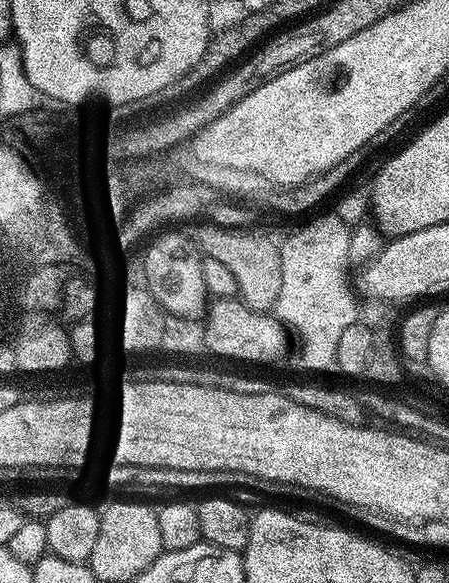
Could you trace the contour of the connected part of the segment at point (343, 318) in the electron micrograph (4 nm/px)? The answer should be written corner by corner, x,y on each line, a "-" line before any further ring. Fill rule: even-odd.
325,213
325,214
323,214
323,215
322,215
322,217
317,217
317,218
315,218
315,219
314,219
314,221
309,221
309,222
307,222
307,223
306,223
306,225
305,225
305,226
303,226
303,227
302,227
302,229
297,229
297,230
295,230
295,231
294,231
294,233
293,233
293,234
291,234
291,235
290,235
290,237
289,237
289,238
287,238
287,239
286,239
286,241
283,241
283,244
282,244
282,245
281,245
281,253
282,253
282,254
283,254
283,291
281,291
281,292
280,292
280,293
279,293
279,299
278,299
278,300
277,300
277,307
276,307
276,310
275,310
275,316
276,316
276,318
277,318
277,320
278,320
278,321
280,321
280,322
281,322
281,323
282,323
282,324
283,324
283,325
285,325
285,326
287,326
287,327
288,327
288,328
289,328
289,329
290,329
290,330
292,330
292,332
293,332
293,333
294,333
294,334
295,334
295,337
296,337
296,333
295,333
295,332
297,332
297,337
298,337
298,339
299,339
299,340
301,340
301,361
302,361
302,363
303,363
303,364
305,364
305,365
306,365
306,367
307,367
307,368
309,368
309,369
329,369
329,368
330,368
330,369
331,369
331,370
332,370
332,369
333,369
333,368
334,368
334,365
335,365
335,362
336,362
336,360
337,360
337,348
338,348
338,347
339,347
339,339
343,339
343,331
347,331
347,327
351,327
351,326
352,326
352,325
355,325
355,324
358,324
358,321
359,321
359,317
357,317
357,297
358,297
358,294
357,294
357,293
356,293
356,292
355,292
355,289
354,289
354,293
355,293
355,294
353,294
353,289
352,289
352,287
351,287
351,286
349,286
349,272
351,272
351,266
350,266
350,264
349,264
349,234
350,234
350,232
351,232
351,225
348,225
348,223
347,223
347,222
345,222
345,221
344,221
344,219
343,219
343,218
341,218
341,217
340,217
340,215
339,215
339,214
337,214
337,213

